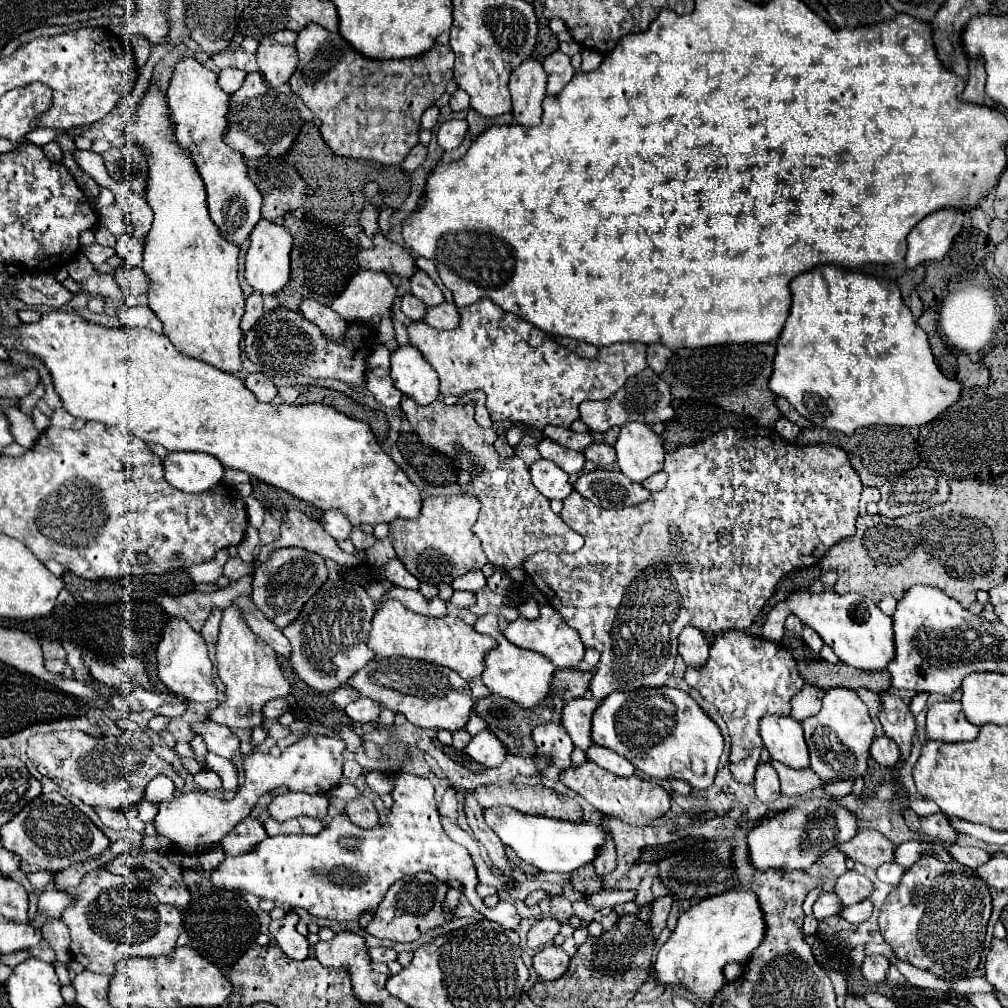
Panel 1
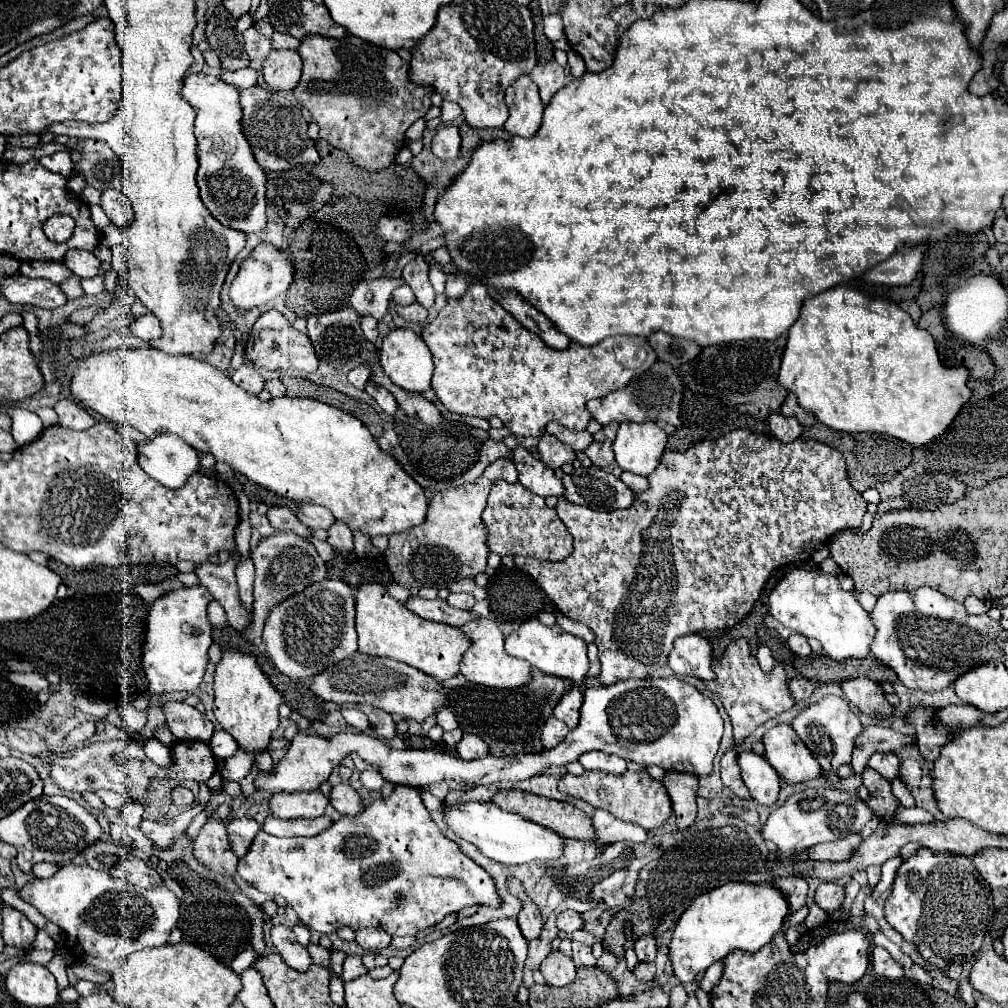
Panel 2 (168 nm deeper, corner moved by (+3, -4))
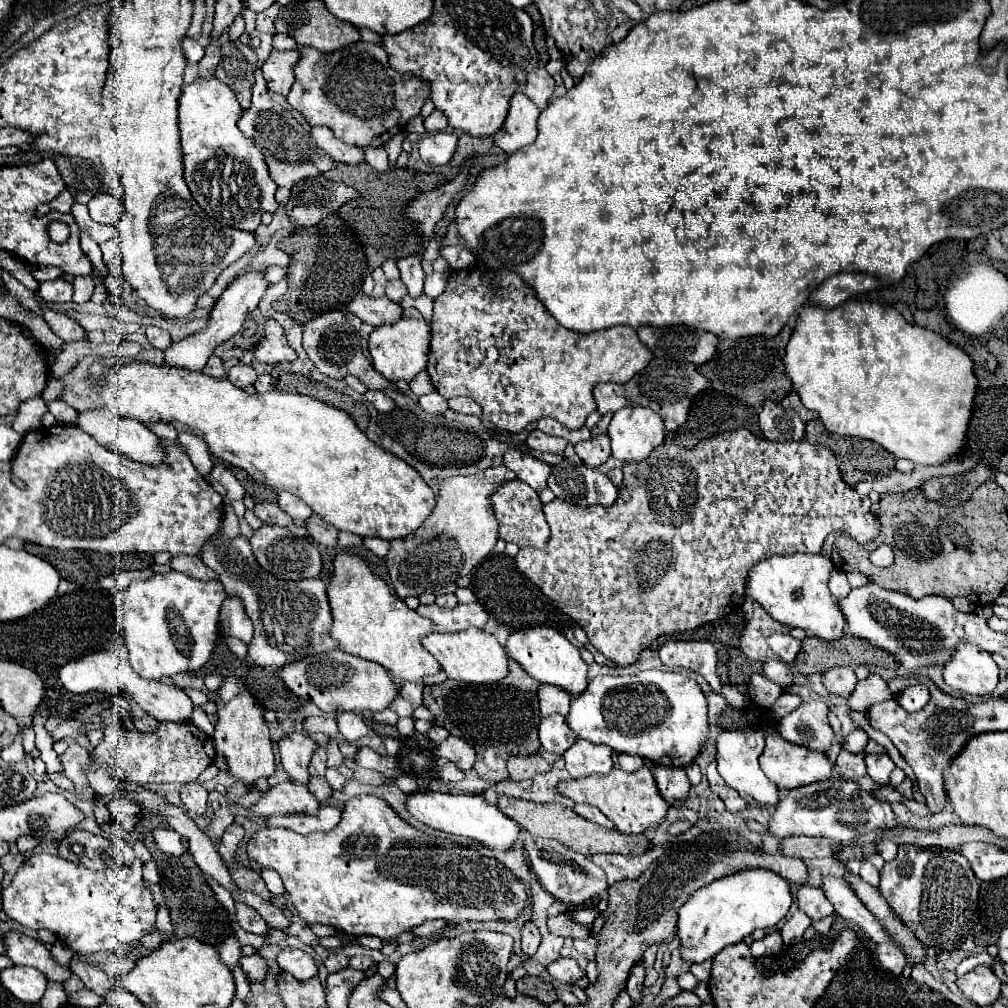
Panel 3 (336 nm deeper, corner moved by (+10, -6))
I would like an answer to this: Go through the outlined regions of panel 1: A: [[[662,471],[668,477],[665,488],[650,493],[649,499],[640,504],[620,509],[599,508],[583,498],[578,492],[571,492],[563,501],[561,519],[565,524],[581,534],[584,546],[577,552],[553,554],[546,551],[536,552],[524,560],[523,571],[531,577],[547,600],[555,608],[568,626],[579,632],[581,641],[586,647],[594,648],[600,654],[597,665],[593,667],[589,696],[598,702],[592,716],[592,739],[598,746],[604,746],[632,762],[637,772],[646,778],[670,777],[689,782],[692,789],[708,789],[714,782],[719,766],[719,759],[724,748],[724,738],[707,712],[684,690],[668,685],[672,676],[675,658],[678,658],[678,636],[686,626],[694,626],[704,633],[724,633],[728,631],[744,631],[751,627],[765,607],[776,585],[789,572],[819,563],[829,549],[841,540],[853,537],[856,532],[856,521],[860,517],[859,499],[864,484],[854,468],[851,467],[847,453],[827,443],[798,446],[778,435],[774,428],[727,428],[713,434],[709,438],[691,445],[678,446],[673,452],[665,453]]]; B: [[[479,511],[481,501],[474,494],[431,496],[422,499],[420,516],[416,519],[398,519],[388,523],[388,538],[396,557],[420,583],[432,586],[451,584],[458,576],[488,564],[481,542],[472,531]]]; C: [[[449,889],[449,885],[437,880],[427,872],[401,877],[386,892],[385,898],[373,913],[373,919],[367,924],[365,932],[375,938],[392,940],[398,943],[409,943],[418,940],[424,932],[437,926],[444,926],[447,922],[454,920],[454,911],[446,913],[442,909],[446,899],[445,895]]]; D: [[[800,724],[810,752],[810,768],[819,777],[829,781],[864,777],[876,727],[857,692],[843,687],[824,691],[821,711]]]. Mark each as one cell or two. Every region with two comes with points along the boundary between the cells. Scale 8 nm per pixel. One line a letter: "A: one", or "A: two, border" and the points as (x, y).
A: two, border (667, 685), (644, 686), (629, 691), (616, 690), (598, 702)
B: one
C: one
D: one

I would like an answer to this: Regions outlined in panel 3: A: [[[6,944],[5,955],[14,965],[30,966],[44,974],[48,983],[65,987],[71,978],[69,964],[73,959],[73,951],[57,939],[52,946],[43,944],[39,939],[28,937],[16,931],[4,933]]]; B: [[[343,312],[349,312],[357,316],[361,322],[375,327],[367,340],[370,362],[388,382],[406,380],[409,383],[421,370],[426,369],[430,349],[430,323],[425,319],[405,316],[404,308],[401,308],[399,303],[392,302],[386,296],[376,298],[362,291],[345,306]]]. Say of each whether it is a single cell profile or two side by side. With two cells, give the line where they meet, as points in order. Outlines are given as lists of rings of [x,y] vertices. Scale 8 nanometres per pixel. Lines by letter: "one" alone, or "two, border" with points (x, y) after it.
A: two, border (49, 946), (50, 955), (67, 967)
B: two, border (404, 315), (394, 321), (375, 327)

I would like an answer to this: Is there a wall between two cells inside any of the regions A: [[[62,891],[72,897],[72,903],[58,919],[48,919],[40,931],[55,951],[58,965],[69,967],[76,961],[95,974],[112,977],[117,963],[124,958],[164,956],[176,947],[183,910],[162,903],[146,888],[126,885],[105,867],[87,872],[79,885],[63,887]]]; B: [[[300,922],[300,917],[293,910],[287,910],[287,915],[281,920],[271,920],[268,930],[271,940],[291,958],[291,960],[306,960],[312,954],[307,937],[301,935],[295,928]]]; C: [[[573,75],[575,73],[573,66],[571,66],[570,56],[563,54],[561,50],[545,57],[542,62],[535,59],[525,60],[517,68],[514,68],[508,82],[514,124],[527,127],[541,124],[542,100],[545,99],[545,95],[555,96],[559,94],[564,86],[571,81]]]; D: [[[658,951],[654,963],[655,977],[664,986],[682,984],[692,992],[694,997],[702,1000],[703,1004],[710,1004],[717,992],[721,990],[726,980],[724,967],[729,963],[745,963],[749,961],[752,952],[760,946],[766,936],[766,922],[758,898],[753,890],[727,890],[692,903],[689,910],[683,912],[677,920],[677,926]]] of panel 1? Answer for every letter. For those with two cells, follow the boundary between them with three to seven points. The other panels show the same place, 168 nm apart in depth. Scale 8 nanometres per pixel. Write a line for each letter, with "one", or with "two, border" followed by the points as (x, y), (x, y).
A: two, border (59, 917), (68, 929), (71, 940), (68, 949), (74, 960)
B: one
C: two, border (542, 62), (542, 68), (546, 73), (546, 94)
D: one

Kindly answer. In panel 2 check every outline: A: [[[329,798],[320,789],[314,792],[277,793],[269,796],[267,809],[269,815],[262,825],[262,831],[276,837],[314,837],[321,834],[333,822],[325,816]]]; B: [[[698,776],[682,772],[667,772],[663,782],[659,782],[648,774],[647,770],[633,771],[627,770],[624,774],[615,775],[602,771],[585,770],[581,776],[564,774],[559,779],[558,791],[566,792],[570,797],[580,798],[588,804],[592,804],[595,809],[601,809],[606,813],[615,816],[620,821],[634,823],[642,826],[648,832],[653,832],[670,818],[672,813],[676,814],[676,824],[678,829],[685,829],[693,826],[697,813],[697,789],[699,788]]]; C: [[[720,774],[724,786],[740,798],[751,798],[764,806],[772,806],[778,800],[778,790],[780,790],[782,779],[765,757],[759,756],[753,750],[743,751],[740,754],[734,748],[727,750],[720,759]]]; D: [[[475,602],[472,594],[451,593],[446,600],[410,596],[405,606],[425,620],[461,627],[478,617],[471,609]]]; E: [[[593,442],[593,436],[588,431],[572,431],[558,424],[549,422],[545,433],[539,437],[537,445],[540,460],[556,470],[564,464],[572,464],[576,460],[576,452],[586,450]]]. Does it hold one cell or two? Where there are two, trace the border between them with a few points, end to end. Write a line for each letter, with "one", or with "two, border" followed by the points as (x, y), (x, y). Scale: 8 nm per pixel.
A: two, border (270, 814), (286, 819), (298, 817), (311, 818), (324, 815)
B: two, border (662, 782), (669, 796), (673, 812)
C: two, border (739, 754), (737, 756), (737, 763), (740, 768), (741, 780), (751, 797)
D: two, border (445, 601), (460, 609), (471, 609)
E: two, border (545, 433), (554, 435), (575, 452)

